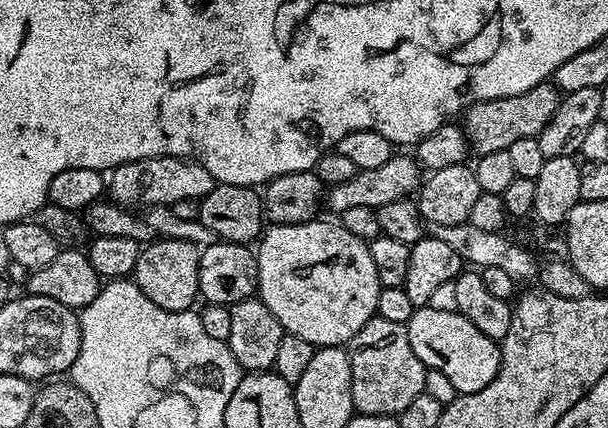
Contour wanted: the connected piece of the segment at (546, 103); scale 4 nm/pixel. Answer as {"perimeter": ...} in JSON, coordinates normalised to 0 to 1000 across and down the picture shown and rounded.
{"perimeter":[[[898,189],[865,215],[852,215],[852,224],[826,224],[819,234],[781,238],[760,266],[760,292],[771,343],[785,362],[804,360],[836,350],[839,336],[849,334],[850,327],[883,322],[891,299],[905,290],[905,271],[911,271],[923,227],[913,199],[906,189]]]}

